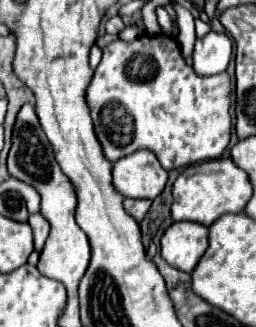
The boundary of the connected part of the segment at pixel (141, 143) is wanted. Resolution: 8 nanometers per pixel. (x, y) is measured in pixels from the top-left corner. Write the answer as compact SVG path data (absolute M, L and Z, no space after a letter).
M158 34L154 40L150 36L140 36L134 42L114 40L102 52L102 62L86 90L86 100L102 152L110 162L116 162L134 150L148 148L158 156L166 170L178 170L188 164L218 158L224 152L230 142L230 78L226 72L206 78L196 76L192 66L184 62L178 40L166 34Z

